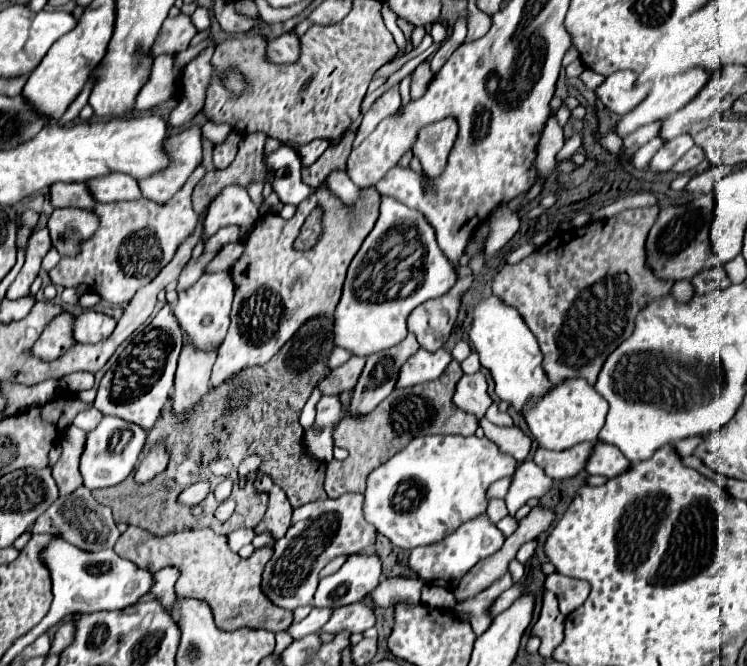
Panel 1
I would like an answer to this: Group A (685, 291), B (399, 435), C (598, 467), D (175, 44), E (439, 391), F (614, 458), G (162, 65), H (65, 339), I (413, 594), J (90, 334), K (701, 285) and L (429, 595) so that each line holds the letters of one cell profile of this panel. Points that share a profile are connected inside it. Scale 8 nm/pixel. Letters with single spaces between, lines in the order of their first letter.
A
B E
C F
D
G
H
I
J
K
L

